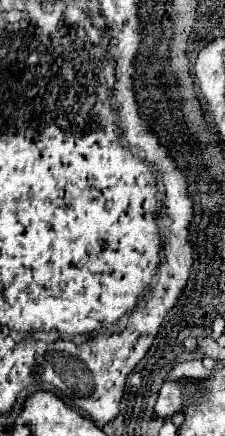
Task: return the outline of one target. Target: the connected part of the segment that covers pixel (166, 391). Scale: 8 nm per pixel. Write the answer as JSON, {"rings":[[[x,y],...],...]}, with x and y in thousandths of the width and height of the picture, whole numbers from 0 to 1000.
{"rings":[[[733,874],[689,924],[689,956],[751,961],[778,943],[804,943],[813,929],[813,878],[804,874]]]}

